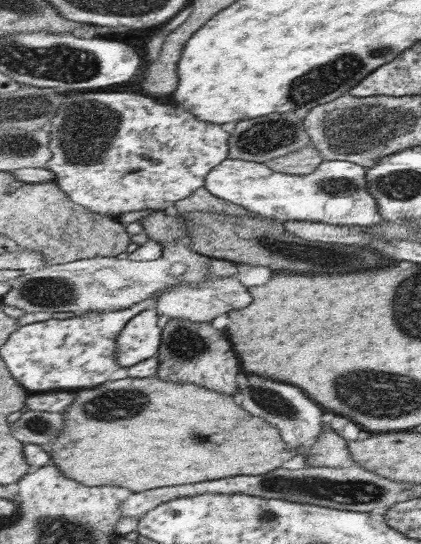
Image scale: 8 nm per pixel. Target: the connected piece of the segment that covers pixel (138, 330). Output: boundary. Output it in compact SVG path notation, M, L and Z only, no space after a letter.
M145 310L129 321L120 333L116 357L122 367L132 368L159 355L164 330L159 328L158 310Z

